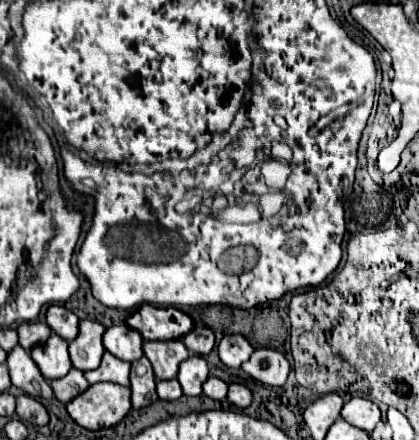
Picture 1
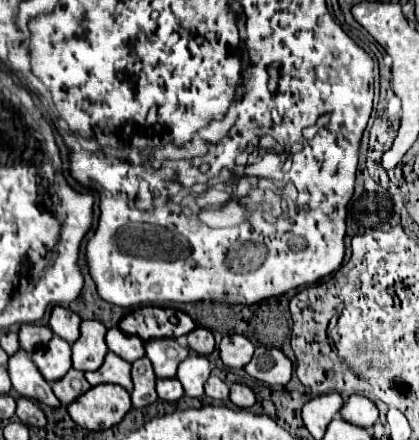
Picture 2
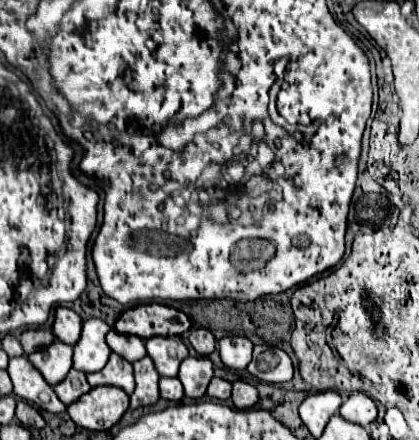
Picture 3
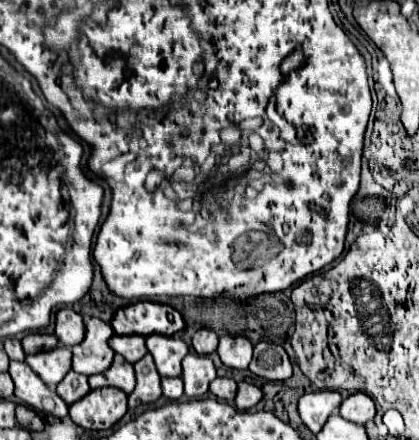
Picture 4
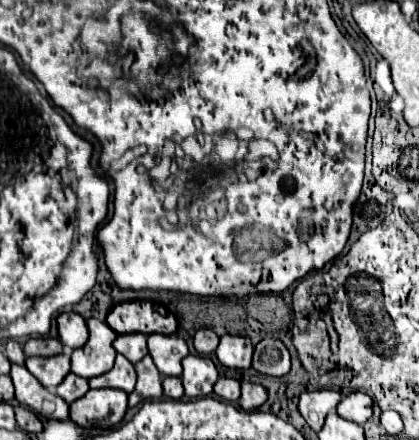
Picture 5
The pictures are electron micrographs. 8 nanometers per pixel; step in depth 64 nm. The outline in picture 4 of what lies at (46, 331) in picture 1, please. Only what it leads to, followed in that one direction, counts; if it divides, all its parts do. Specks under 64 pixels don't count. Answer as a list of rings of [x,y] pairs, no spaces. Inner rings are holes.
[[[34,332],[34,334],[26,334],[22,338],[22,348],[26,354],[34,354],[34,352],[42,352],[42,350],[52,350],[58,346],[58,338],[54,334],[42,334],[42,332]]]

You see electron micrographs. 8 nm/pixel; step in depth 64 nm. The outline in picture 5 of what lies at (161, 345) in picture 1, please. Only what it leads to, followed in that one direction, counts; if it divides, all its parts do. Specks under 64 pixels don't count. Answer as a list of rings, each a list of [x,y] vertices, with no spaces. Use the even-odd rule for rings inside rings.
[[[148,334],[148,350],[162,376],[180,376],[182,358],[188,356],[188,346],[180,336]]]

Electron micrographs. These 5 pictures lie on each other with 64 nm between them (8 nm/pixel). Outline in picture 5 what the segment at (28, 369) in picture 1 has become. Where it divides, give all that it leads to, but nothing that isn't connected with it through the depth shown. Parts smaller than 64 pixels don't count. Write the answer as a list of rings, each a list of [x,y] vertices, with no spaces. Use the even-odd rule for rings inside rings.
[[[12,364],[10,372],[14,386],[16,386],[16,400],[22,406],[28,406],[36,414],[42,414],[46,418],[56,418],[56,420],[68,420],[68,404],[60,400],[60,396],[48,392],[30,372],[28,368],[20,364]]]

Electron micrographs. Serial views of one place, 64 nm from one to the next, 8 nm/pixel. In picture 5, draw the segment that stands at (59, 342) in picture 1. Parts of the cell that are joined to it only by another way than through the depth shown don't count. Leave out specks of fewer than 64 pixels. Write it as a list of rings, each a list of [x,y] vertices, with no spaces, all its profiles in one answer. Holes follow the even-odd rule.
[[[62,352],[50,358],[26,358],[26,368],[40,380],[42,386],[54,390],[60,384],[60,380],[64,380],[64,376],[70,372],[70,356]]]

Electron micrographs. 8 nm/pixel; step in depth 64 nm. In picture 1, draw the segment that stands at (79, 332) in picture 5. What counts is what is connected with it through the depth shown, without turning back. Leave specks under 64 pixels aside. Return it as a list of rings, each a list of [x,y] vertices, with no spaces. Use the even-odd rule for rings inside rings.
[[[52,304],[46,312],[46,320],[48,320],[48,326],[58,334],[62,336],[64,340],[72,342],[76,336],[78,336],[78,316],[74,312],[70,312],[68,308],[64,306],[58,306],[58,304]]]

